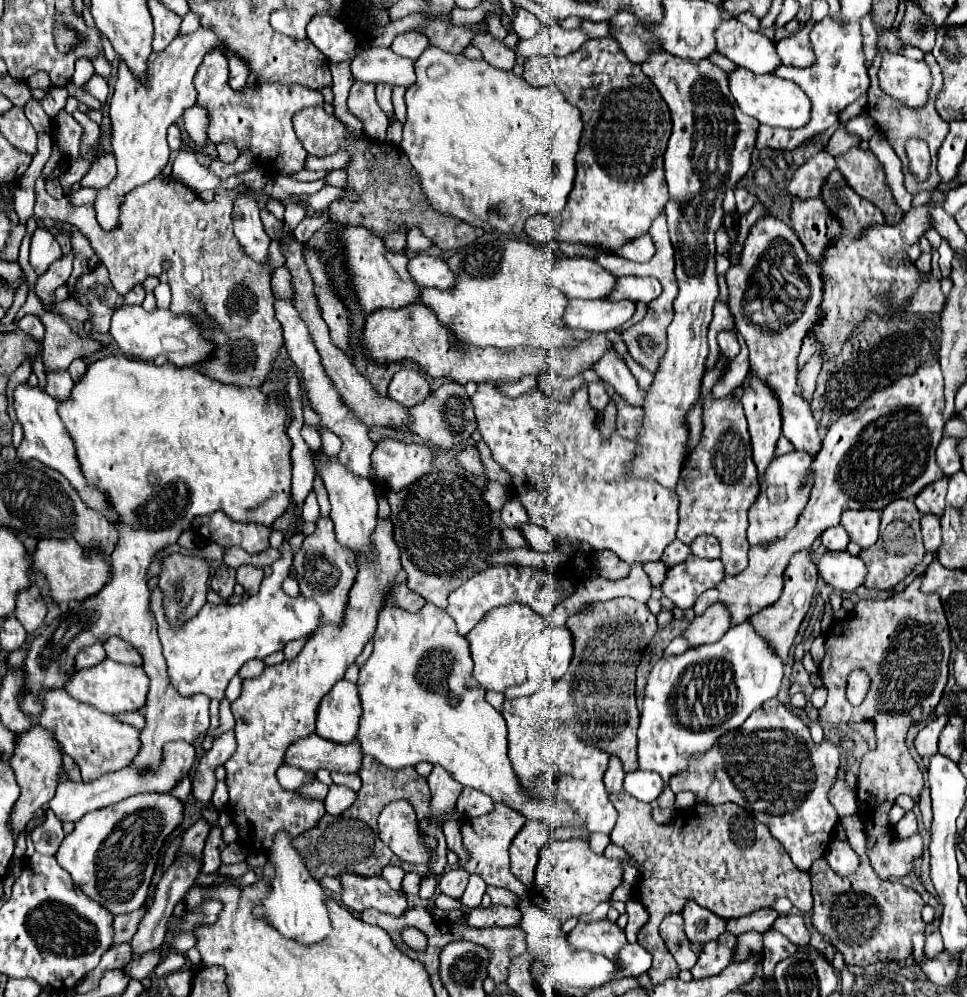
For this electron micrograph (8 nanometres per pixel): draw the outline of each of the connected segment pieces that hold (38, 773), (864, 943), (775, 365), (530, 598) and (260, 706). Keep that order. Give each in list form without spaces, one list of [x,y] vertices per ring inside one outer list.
[[[31,725],[31,729],[27,729],[25,733],[17,733],[17,747],[11,757],[11,769],[15,771],[15,779],[21,787],[21,797],[17,799],[11,815],[11,829],[17,837],[19,831],[23,831],[25,825],[31,821],[33,813],[47,805],[55,795],[57,779],[61,773],[61,745],[55,735],[39,725]]]
[[[857,815],[841,819],[849,847],[859,857],[859,867],[855,873],[841,877],[835,873],[827,859],[817,859],[811,869],[813,883],[813,915],[811,925],[819,931],[837,951],[841,951],[845,965],[871,965],[877,961],[893,961],[911,957],[911,937],[917,931],[925,931],[925,921],[921,919],[921,909],[925,901],[921,895],[899,881],[883,881],[871,869],[865,853],[865,831]]]
[[[773,215],[761,217],[751,227],[751,231],[743,243],[741,263],[735,267],[729,267],[729,271],[725,273],[725,279],[729,285],[729,309],[733,313],[737,331],[743,335],[745,343],[749,347],[749,363],[751,363],[753,375],[759,375],[775,391],[775,395],[781,403],[783,435],[793,443],[795,449],[815,457],[821,447],[821,437],[817,433],[817,423],[811,415],[809,403],[797,395],[797,353],[801,349],[801,339],[805,337],[805,333],[813,327],[813,323],[821,315],[823,277],[819,271],[819,263],[809,259],[811,261],[811,277],[807,281],[809,299],[805,301],[801,313],[797,313],[797,309],[793,311],[793,307],[785,307],[783,311],[777,311],[775,307],[765,307],[765,305],[771,305],[771,301],[767,299],[769,293],[763,295],[765,277],[761,277],[761,275],[757,277],[757,273],[763,273],[761,261],[763,261],[763,257],[771,257],[771,253],[775,253],[775,249],[779,249],[779,241],[785,241],[791,245],[791,249],[795,251],[795,259],[807,255],[791,227],[787,227],[781,219],[777,219]]]
[[[495,565],[495,567],[489,567],[489,569],[473,575],[459,589],[455,589],[449,595],[447,613],[455,619],[459,633],[467,635],[483,619],[483,615],[489,609],[499,607],[499,605],[507,605],[513,601],[529,605],[535,613],[551,615],[551,611],[557,607],[557,603],[561,599],[555,597],[553,583],[551,583],[547,571],[535,569],[535,567],[519,567],[519,565]]]
[[[377,519],[371,547],[373,553],[369,553],[367,559],[357,561],[359,573],[349,591],[341,627],[323,625],[305,643],[297,659],[267,667],[257,679],[245,679],[241,697],[231,703],[237,749],[225,763],[225,783],[229,787],[229,803],[225,811],[237,827],[239,840],[245,845],[251,842],[251,852],[255,852],[255,847],[269,851],[279,829],[297,837],[299,833],[313,829],[325,815],[323,801],[303,799],[295,791],[285,791],[275,773],[283,765],[287,747],[295,743],[295,739],[315,733],[315,715],[321,699],[339,679],[343,679],[347,667],[375,635],[377,615],[379,609],[383,609],[387,589],[395,583],[397,573],[401,571],[399,547],[393,541],[393,527],[389,519]]]

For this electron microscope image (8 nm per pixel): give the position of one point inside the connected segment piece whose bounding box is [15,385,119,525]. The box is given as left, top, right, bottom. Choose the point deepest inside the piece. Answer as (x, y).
(44, 437)

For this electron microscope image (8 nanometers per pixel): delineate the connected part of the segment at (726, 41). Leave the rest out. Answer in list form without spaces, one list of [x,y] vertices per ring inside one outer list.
[[[735,17],[723,19],[721,27],[715,31],[715,39],[719,53],[757,75],[775,73],[777,67],[783,65],[775,51],[775,43],[767,35],[747,29]]]

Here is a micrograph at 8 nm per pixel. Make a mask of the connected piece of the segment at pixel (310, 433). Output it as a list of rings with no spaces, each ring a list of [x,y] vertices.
[[[301,427],[301,437],[305,439],[305,443],[311,447],[311,449],[317,449],[321,447],[321,437],[319,437],[319,427]]]

